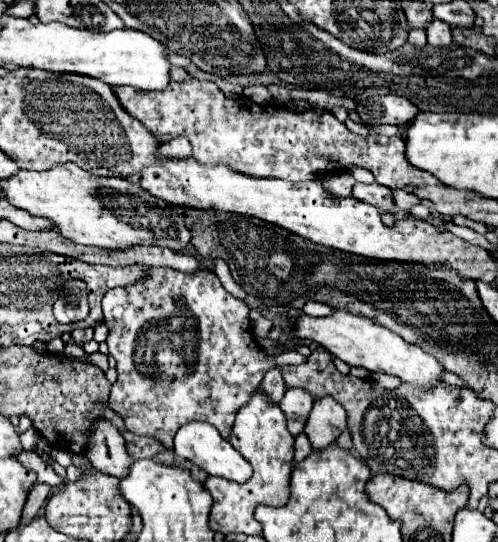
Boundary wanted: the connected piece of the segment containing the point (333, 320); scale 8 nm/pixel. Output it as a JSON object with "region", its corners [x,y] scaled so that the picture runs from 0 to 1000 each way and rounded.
{"region":[[[671,572],[663,583],[651,583],[651,587],[602,583],[594,590],[590,609],[594,609],[598,624],[618,624],[618,627],[639,631],[647,642],[655,642],[663,653],[671,653],[675,661],[691,664],[703,675],[727,675],[743,686],[787,690],[787,694],[803,697],[811,708],[843,712],[851,720],[884,708],[888,694],[896,686],[884,675],[884,668],[876,668],[876,661],[867,661],[867,653],[855,653],[835,635],[807,627],[803,620],[795,620],[791,613],[775,609],[763,598],[739,594],[739,587],[731,587],[731,583],[699,579],[691,572]]]}

